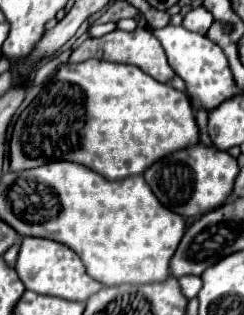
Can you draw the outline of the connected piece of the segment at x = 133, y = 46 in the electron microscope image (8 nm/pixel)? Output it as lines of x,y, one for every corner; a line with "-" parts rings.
137,27
135,31
121,31
115,29
103,37
97,39
87,39
79,49
75,49
69,57
67,63
81,63
87,59
103,59
103,61
113,61
113,63
129,63
129,65
137,65
143,73
151,75
153,79
161,81
161,83
169,83
177,73
169,67
167,57
165,57
165,49
161,47
161,41
145,27

